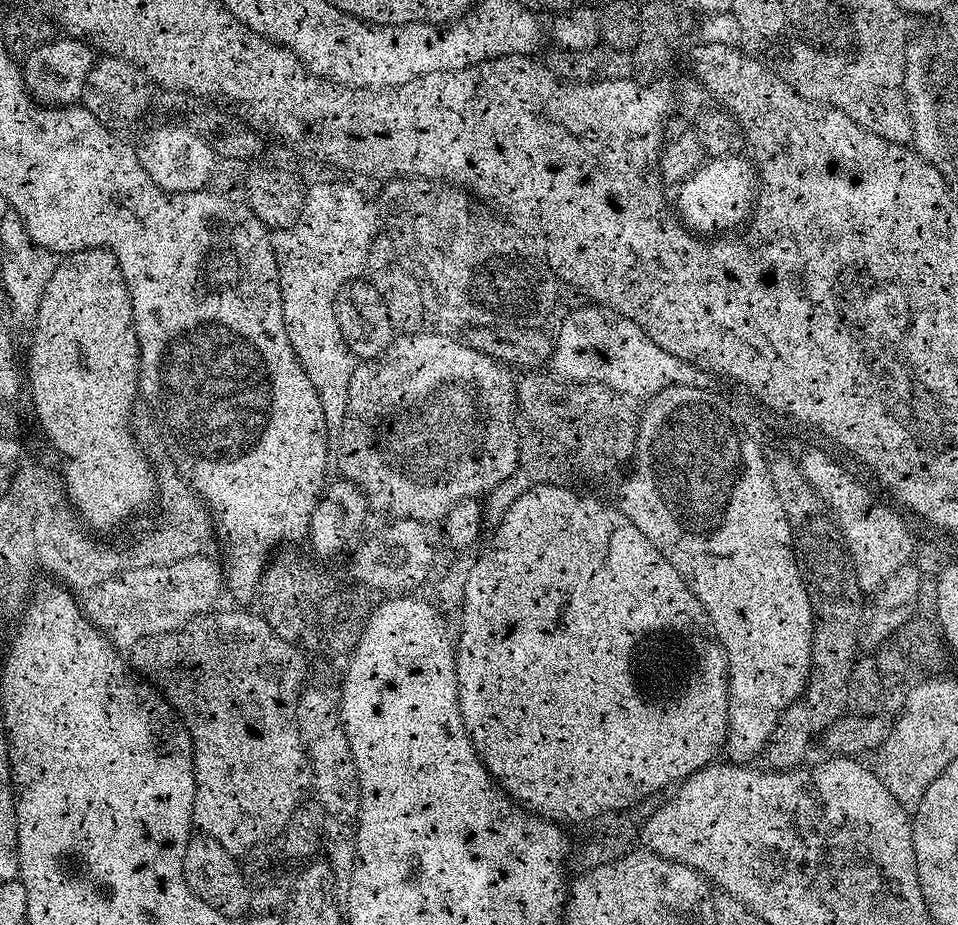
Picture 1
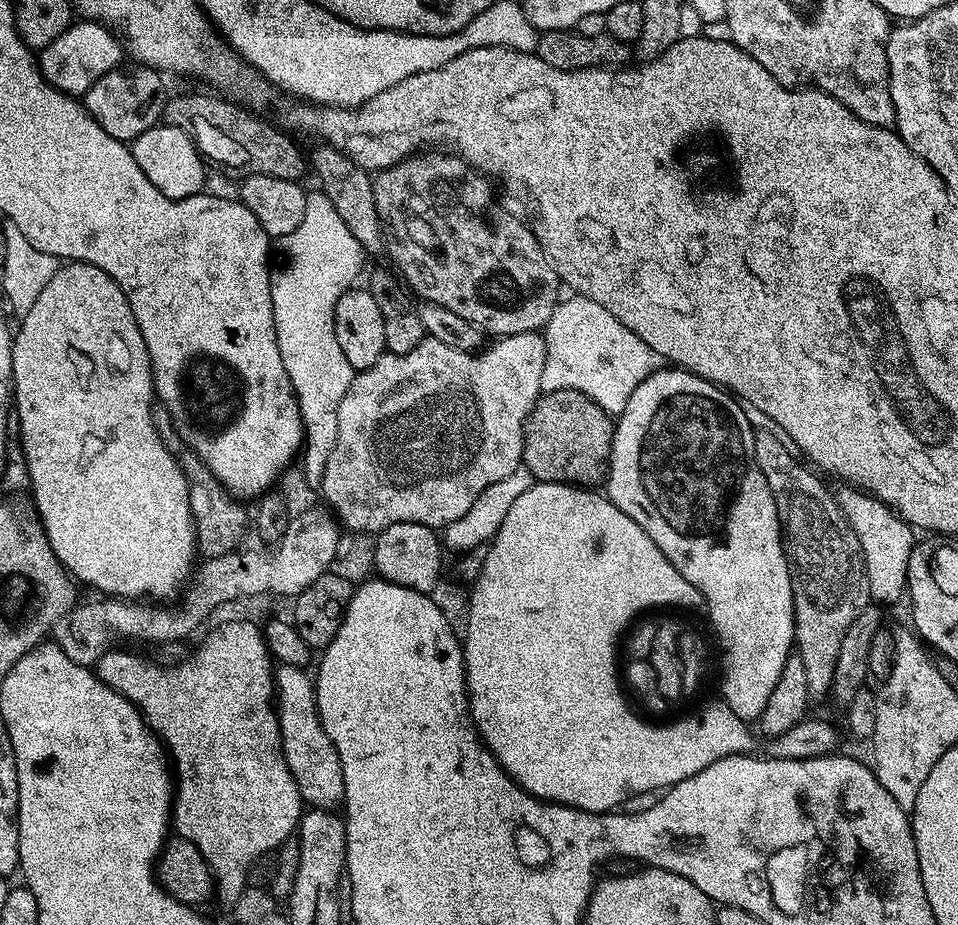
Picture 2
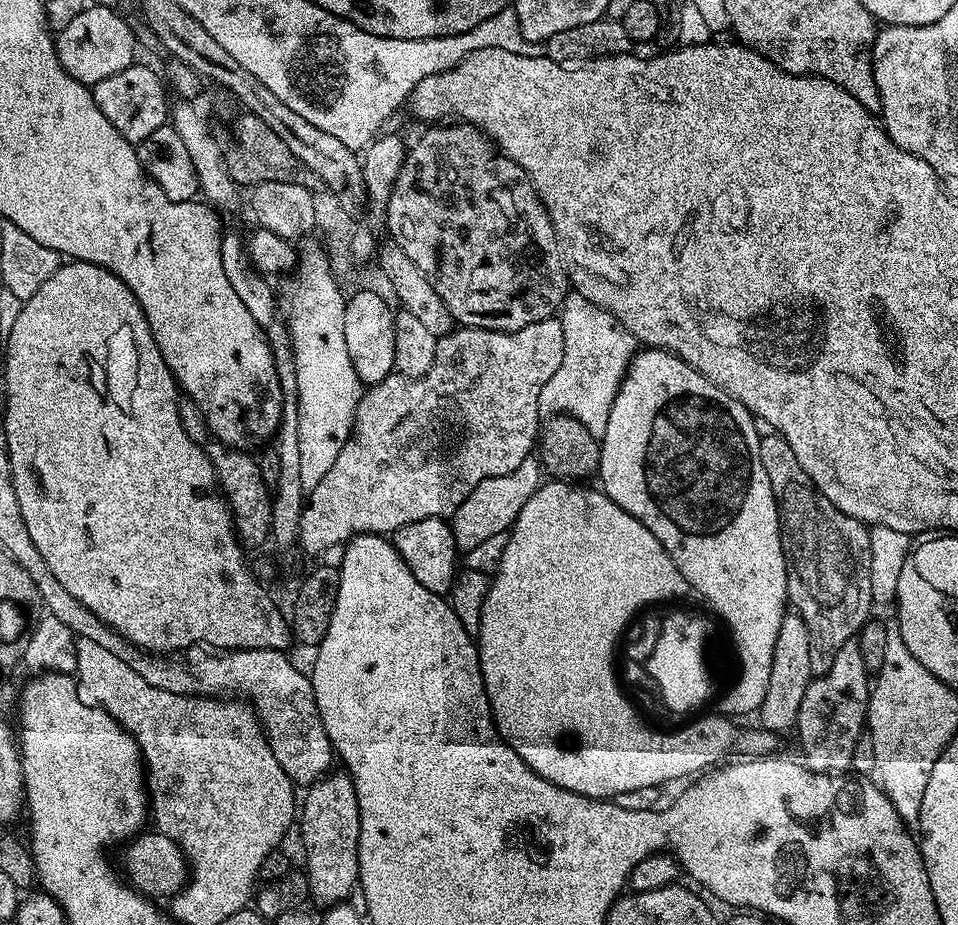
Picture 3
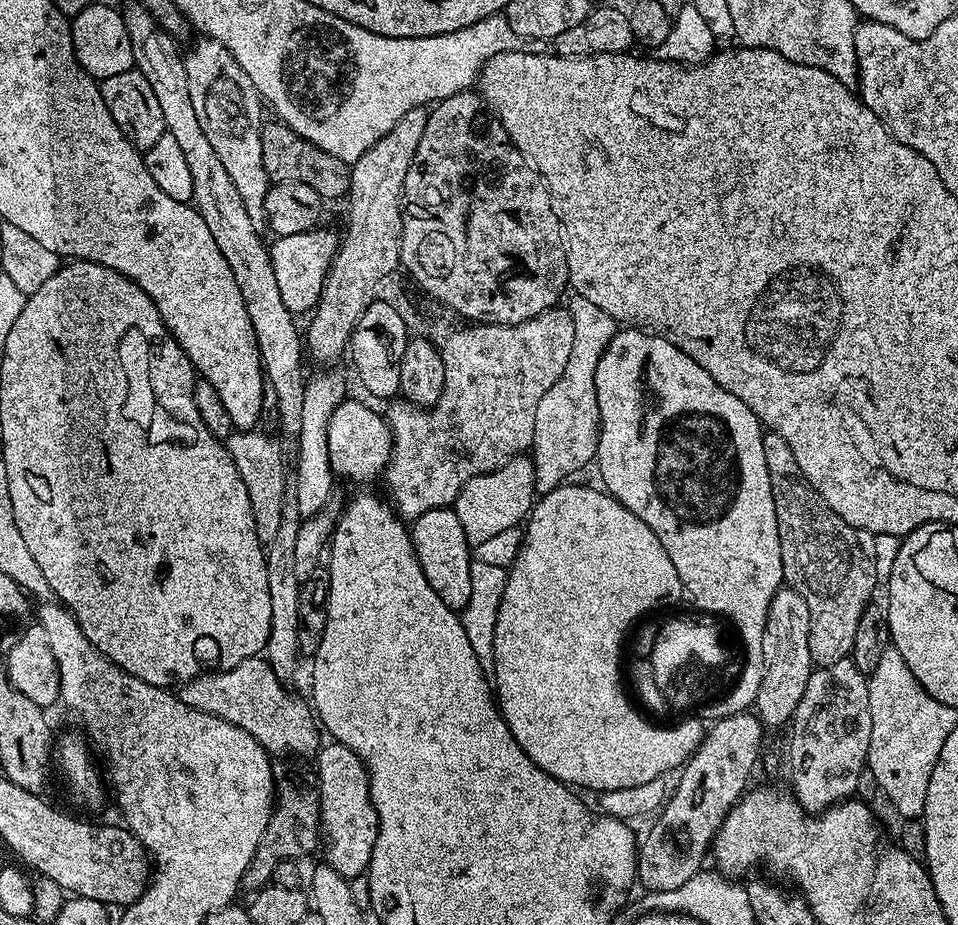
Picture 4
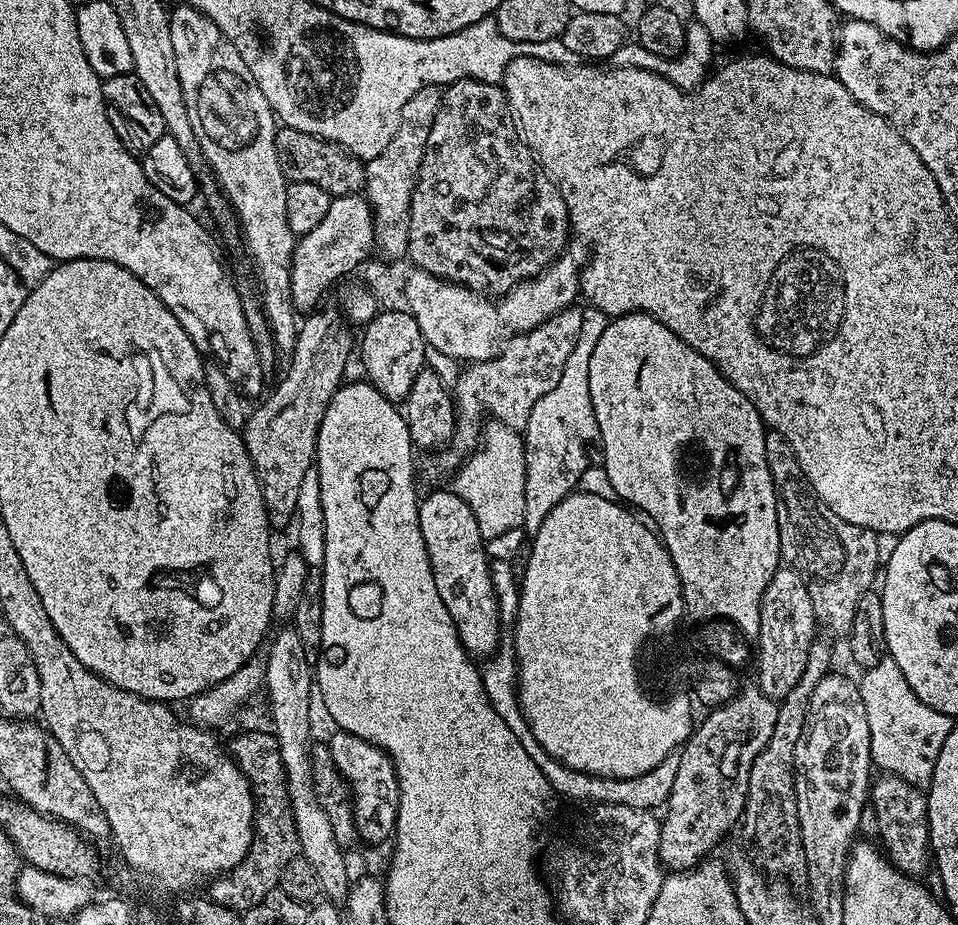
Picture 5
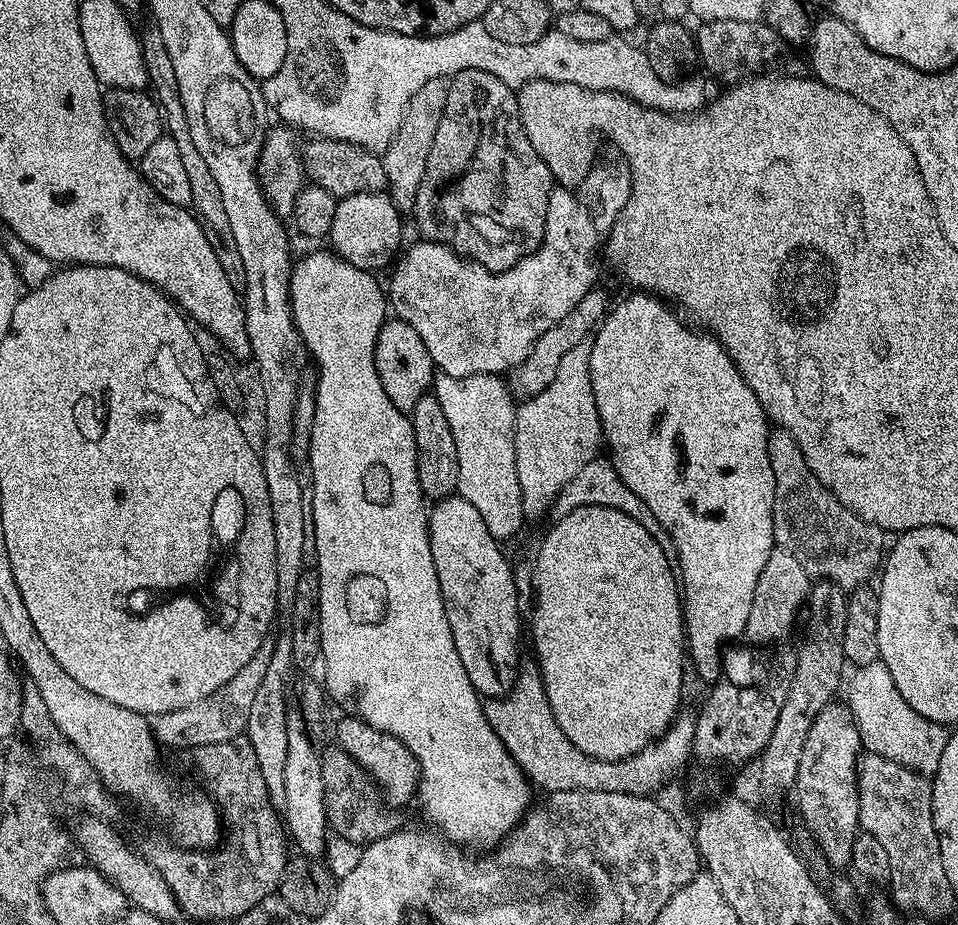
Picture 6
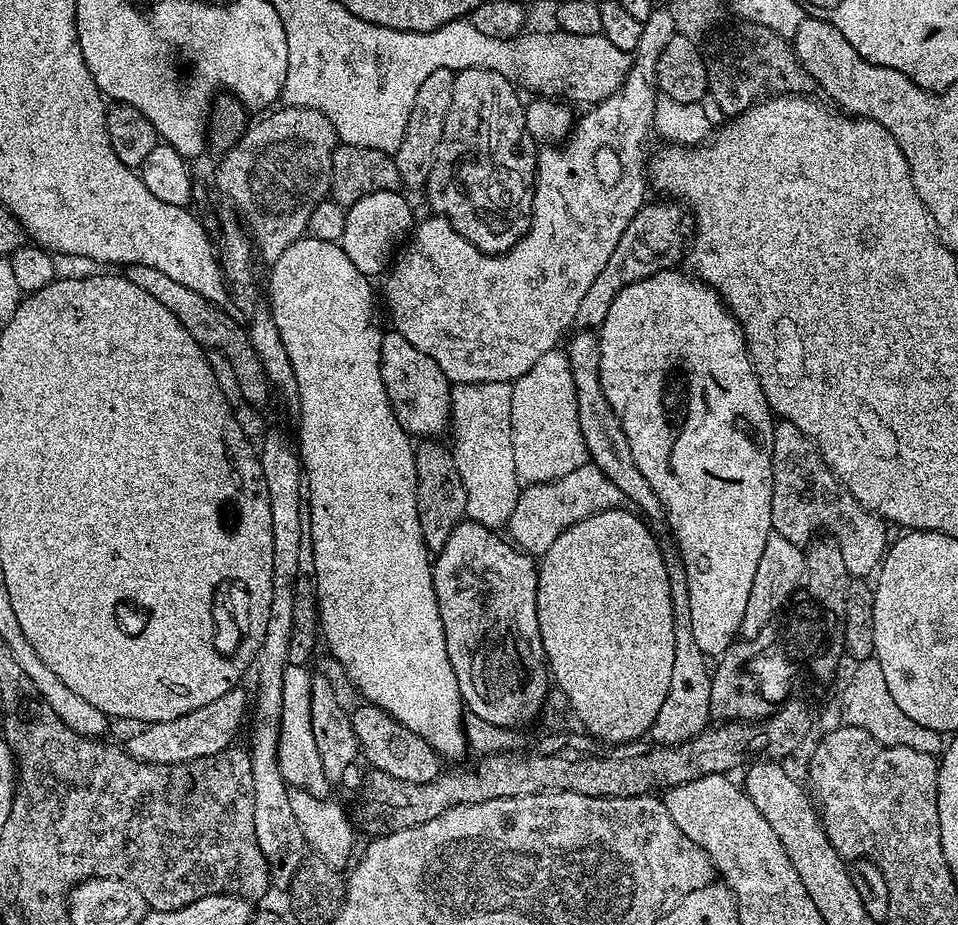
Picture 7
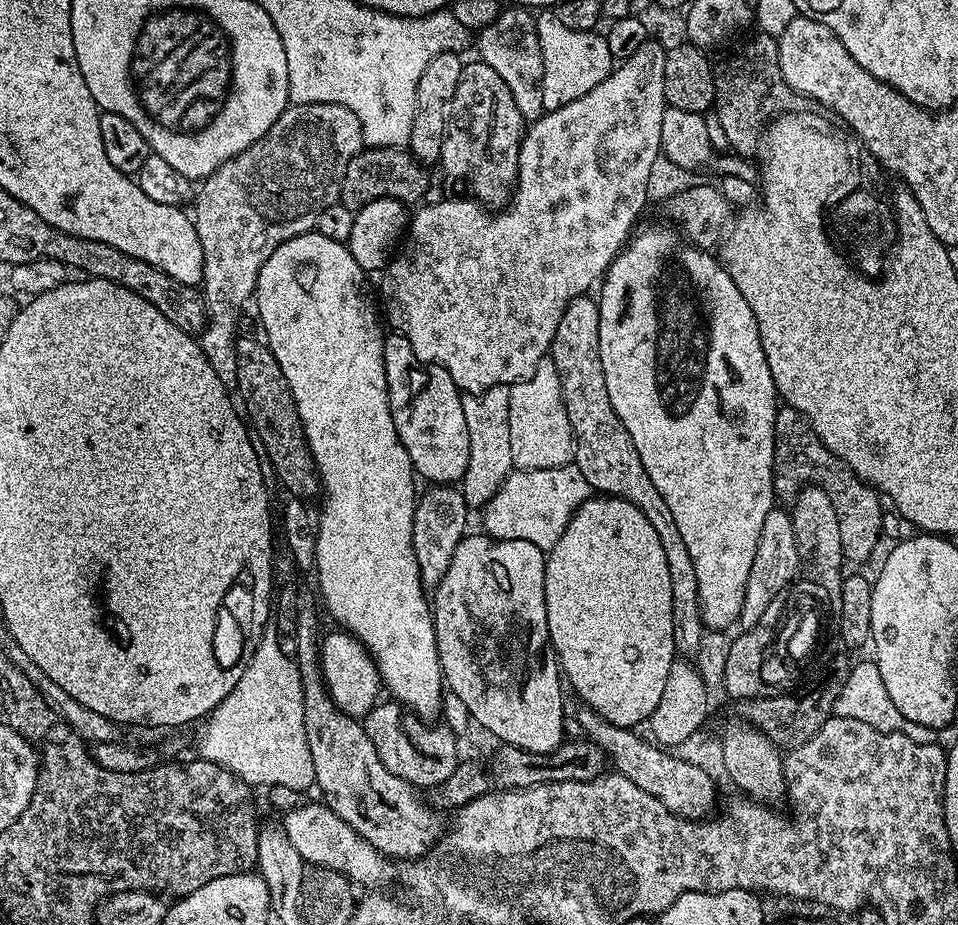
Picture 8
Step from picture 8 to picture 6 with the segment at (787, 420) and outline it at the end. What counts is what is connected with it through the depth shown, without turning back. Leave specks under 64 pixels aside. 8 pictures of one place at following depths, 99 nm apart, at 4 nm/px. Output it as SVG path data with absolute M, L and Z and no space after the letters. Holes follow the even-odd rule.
M776 428L769 435L768 457L774 470L772 521L775 547L785 548L790 554L794 554L794 558L802 562L805 570L820 580L830 580L845 590L867 585L871 581L868 579L877 575L886 555L884 532L881 528L858 518L858 514L854 514L846 506L842 506L842 502L838 502L836 495L810 470L798 442L794 442L794 438L784 428Z

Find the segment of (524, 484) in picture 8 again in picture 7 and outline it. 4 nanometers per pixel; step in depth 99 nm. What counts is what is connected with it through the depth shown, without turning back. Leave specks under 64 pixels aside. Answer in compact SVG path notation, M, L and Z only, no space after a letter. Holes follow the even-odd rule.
M589 462L578 466L563 478L523 487L506 528L507 531L510 530L509 537L517 547L527 555L538 558L554 544L554 539L571 525L584 521L596 513L623 508L627 502L622 490L619 490L596 464Z

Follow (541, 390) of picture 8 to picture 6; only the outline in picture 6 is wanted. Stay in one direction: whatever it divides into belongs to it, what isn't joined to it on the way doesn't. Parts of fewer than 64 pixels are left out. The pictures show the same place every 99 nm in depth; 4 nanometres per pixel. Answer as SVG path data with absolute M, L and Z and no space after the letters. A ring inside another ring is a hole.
M591 339L578 342L578 346L558 362L554 382L537 396L527 397L516 409L514 462L518 466L522 510L529 521L538 519L546 510L548 512L570 478L601 455L604 432L600 429L600 415L590 382L591 349Z

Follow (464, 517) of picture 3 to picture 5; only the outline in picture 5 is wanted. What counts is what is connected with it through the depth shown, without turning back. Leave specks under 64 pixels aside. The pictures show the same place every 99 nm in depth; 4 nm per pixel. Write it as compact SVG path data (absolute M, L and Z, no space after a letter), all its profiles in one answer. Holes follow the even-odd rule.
M489 419L482 429L476 451L456 469L454 479L456 481L450 484L451 491L456 492L458 498L466 502L466 506L470 506L474 519L478 522L478 534L482 534L485 541L523 525L526 510L526 454L524 437L517 429L506 426L501 420Z

